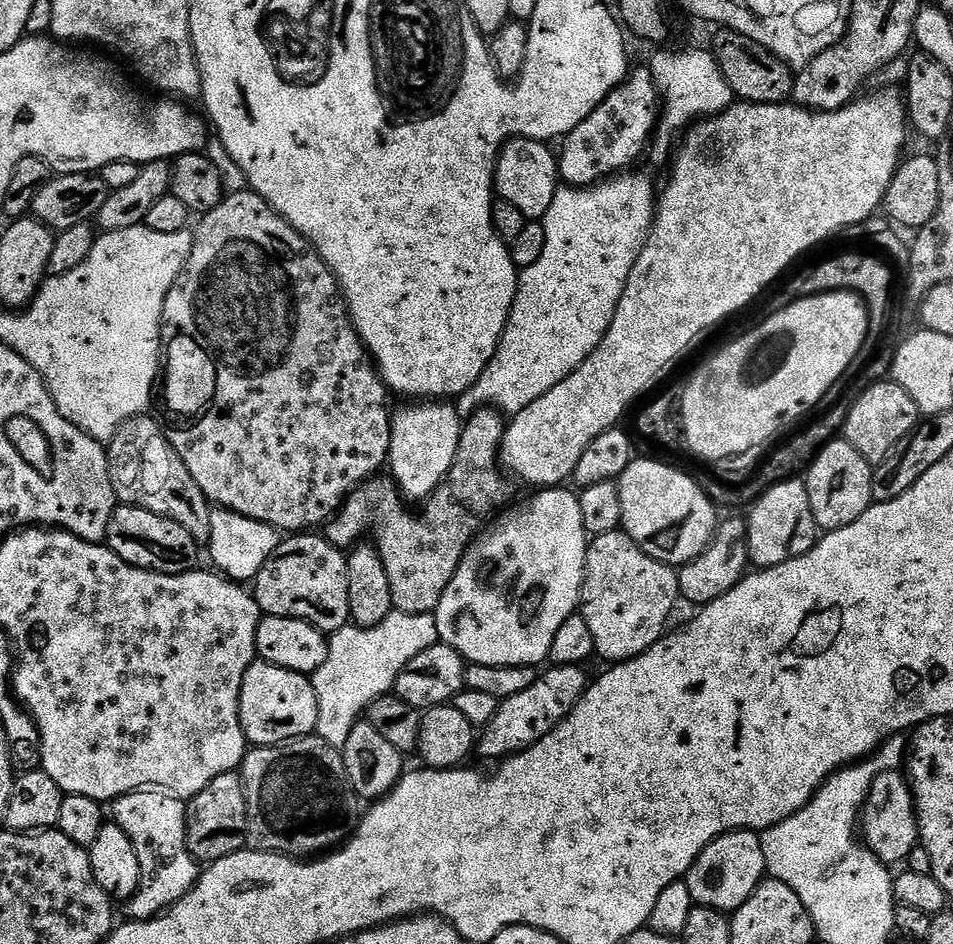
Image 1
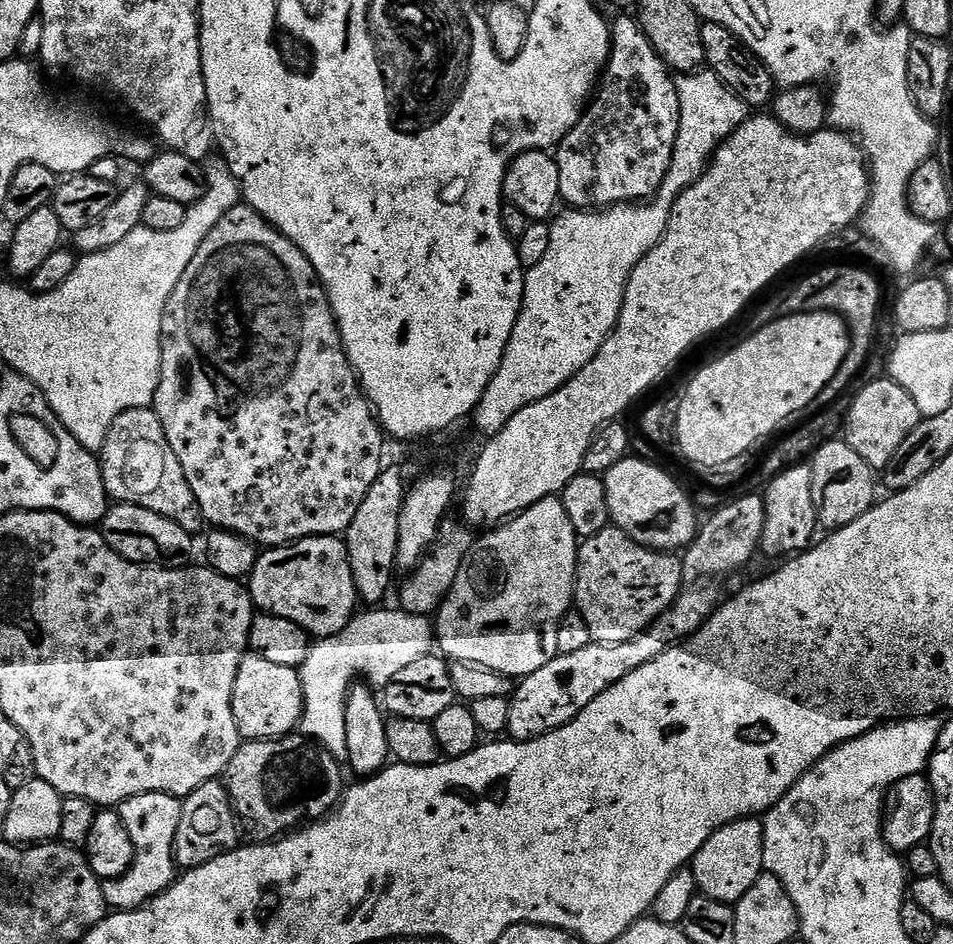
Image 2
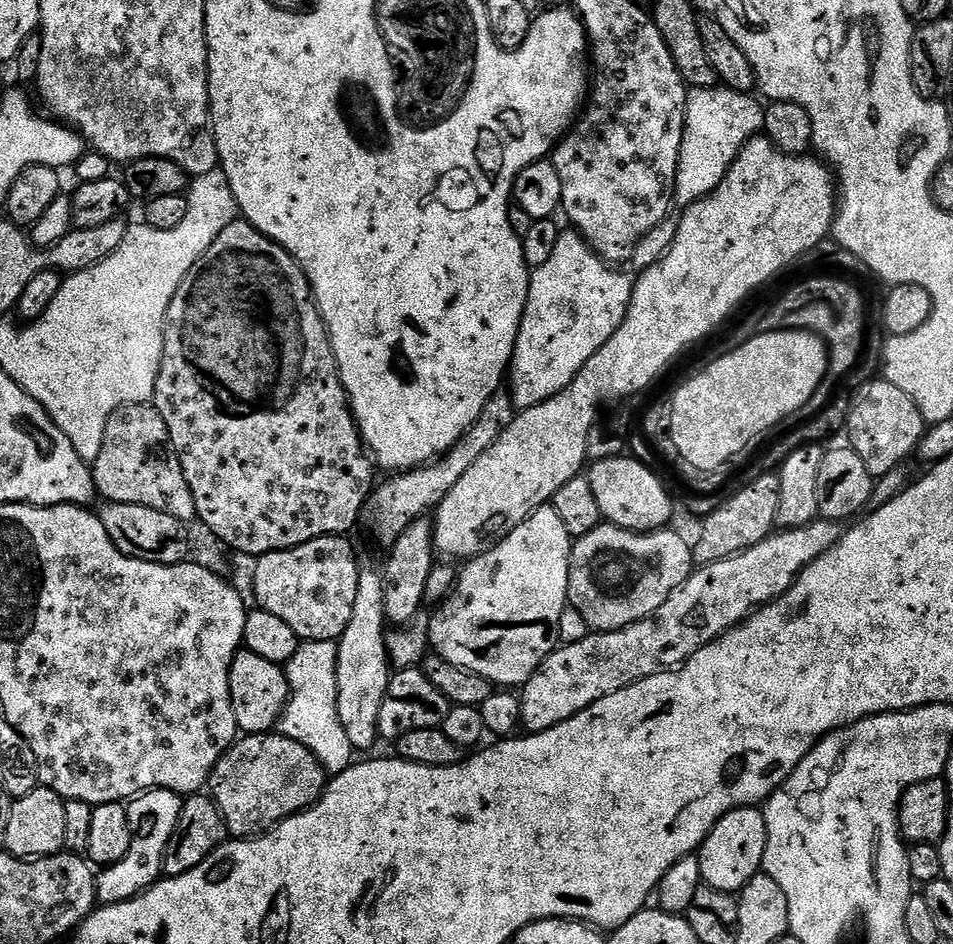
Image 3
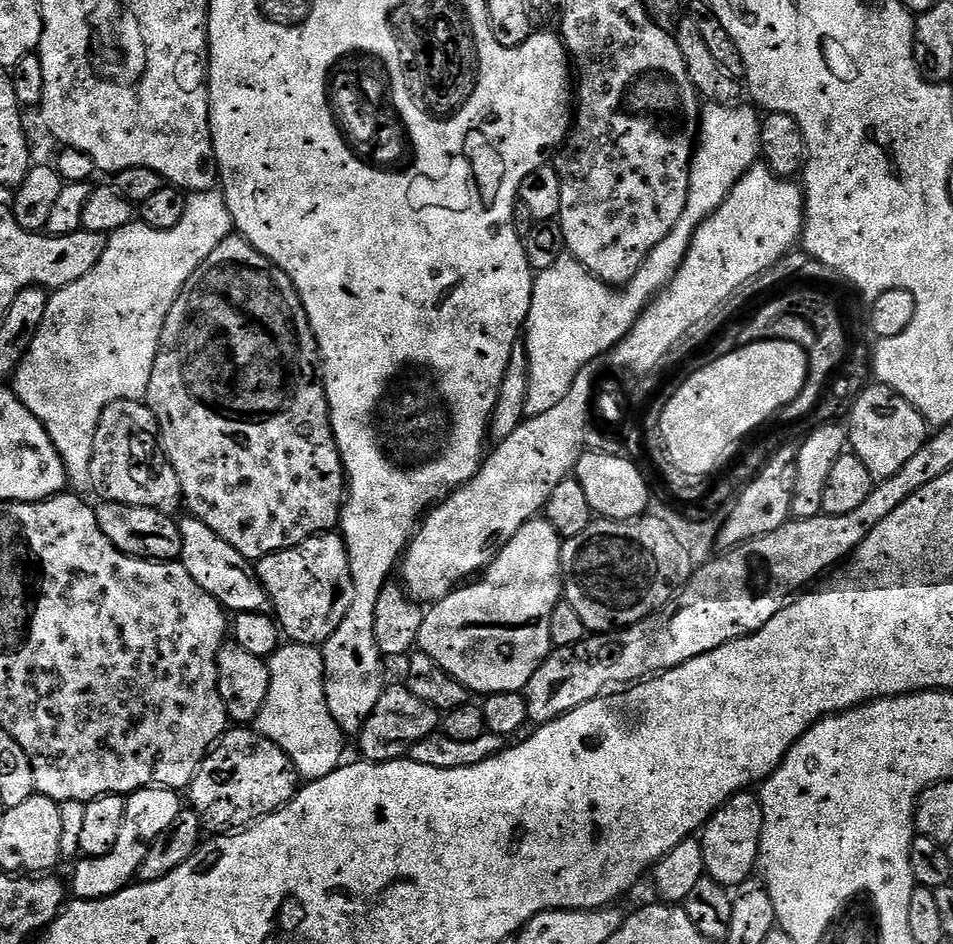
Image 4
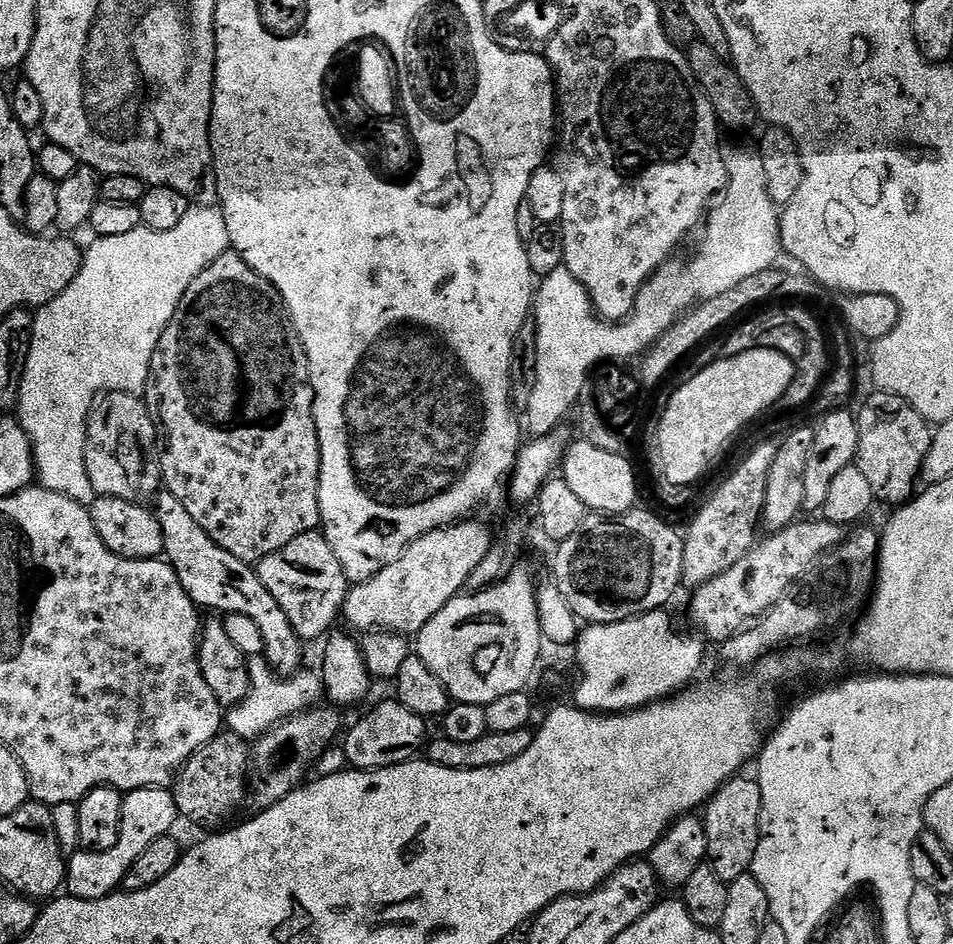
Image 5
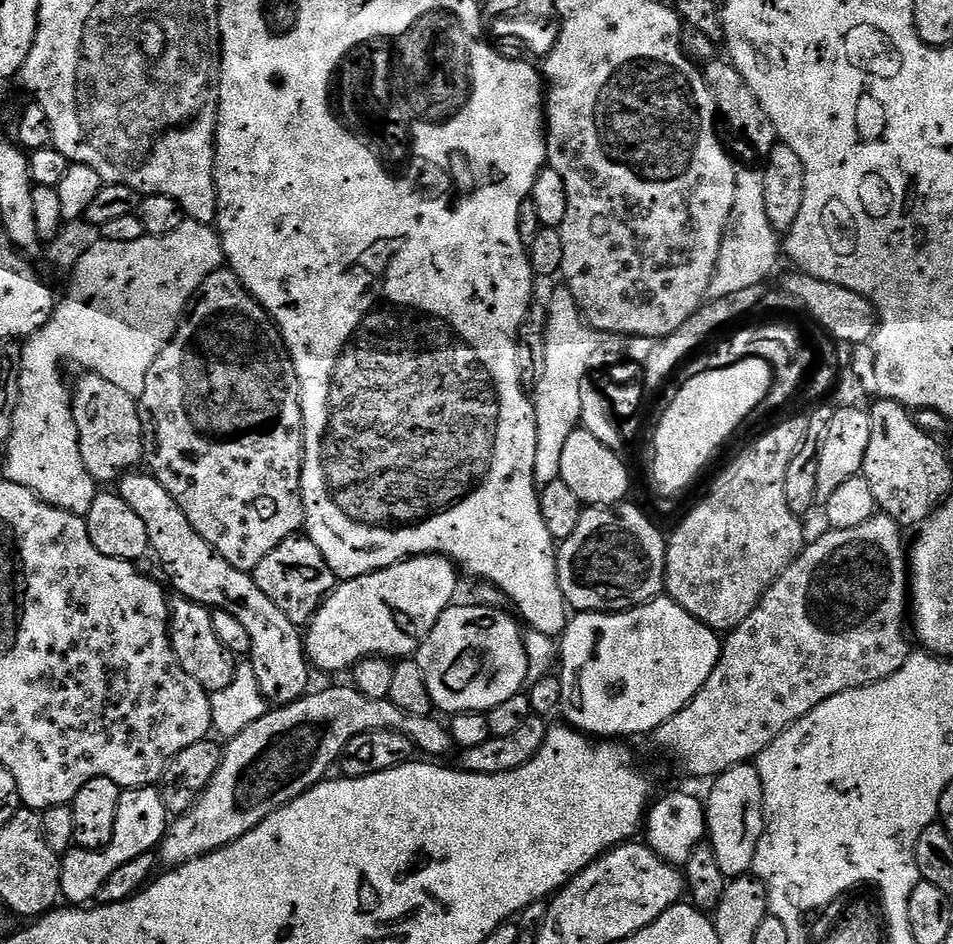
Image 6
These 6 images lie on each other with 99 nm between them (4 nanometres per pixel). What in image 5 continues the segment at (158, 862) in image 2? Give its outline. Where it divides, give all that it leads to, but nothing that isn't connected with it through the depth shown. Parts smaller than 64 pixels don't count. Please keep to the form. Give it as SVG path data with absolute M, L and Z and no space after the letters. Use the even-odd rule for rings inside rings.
M167 787L139 788L124 796L122 830L118 842L105 852L77 850L66 860L66 892L83 900L97 900L112 895L123 885L130 866L146 854L150 842L169 835L178 821L176 797Z

